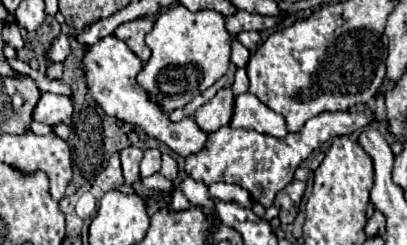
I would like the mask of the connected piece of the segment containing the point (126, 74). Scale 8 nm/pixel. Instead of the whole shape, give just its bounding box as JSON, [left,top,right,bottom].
[84,36,208,156]

